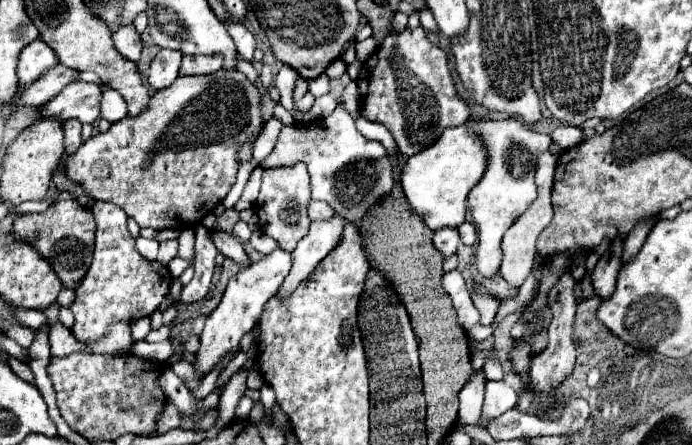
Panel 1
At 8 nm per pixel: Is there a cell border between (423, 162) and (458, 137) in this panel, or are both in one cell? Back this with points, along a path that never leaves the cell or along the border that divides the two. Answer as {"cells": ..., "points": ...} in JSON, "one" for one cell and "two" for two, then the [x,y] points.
{"cells":"one","points":[[436,163]]}

